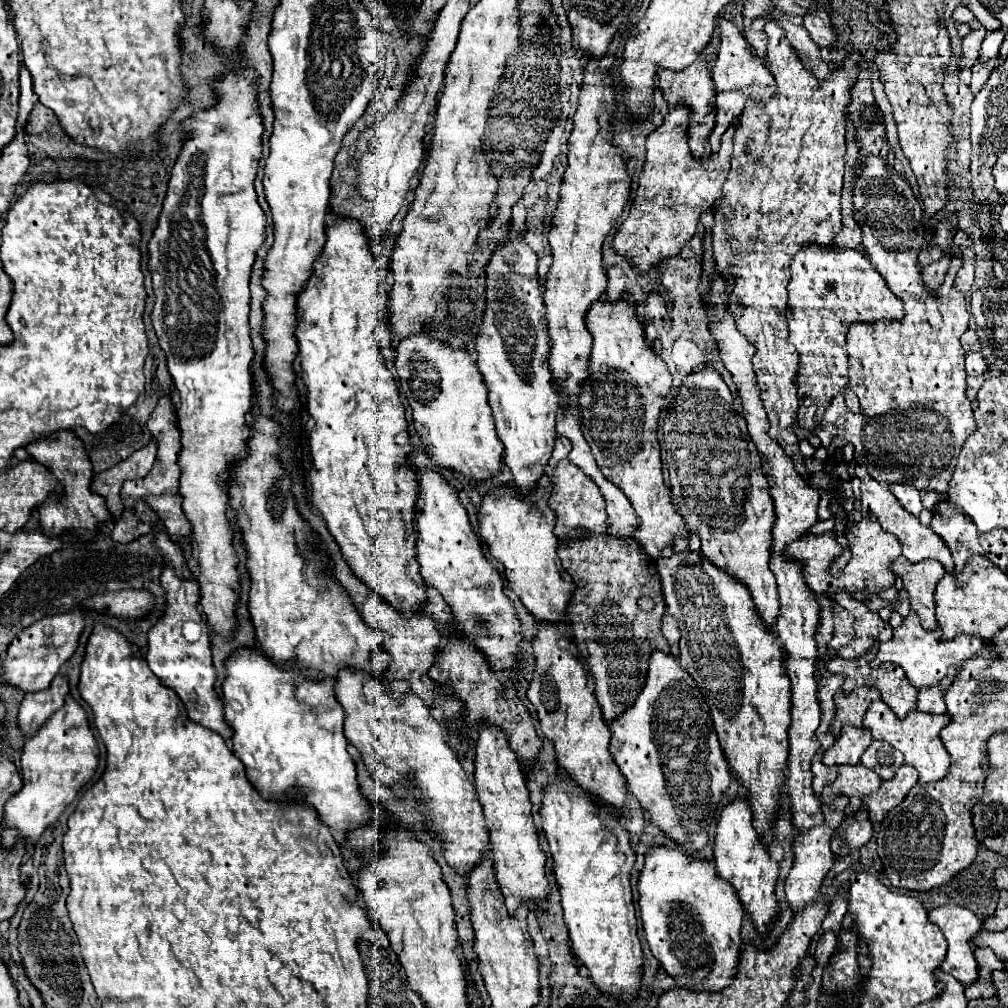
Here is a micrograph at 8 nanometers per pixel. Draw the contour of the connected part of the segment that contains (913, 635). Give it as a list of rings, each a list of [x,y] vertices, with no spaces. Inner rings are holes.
[[[910,612],[902,624],[894,630],[894,636],[890,642],[882,642],[878,652],[876,652],[876,658],[870,662],[872,668],[880,668],[880,664],[886,664],[886,662],[892,662],[896,666],[900,666],[904,672],[906,672],[906,678],[910,680],[912,686],[916,688],[922,688],[922,686],[934,686],[938,684],[946,670],[952,666],[952,664],[964,664],[966,660],[974,658],[978,652],[984,650],[984,646],[990,646],[990,642],[982,640],[982,638],[976,638],[976,636],[956,636],[952,640],[940,640],[940,634],[936,634],[936,630],[924,630],[920,626],[920,620],[916,616],[916,612]]]

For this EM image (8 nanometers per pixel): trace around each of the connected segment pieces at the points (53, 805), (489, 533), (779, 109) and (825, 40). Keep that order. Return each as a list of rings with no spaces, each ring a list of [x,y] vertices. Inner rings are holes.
[[[68,694],[64,706],[42,724],[42,728],[26,740],[21,755],[24,786],[6,802],[4,816],[4,848],[12,848],[16,836],[36,842],[40,834],[60,818],[66,806],[76,798],[78,790],[94,776],[98,768],[98,744],[90,730],[84,708]]]
[[[544,476],[538,482],[538,488],[532,492],[532,496],[520,498],[520,494],[510,486],[498,488],[496,494],[506,492],[506,496],[494,496],[494,492],[484,496],[478,520],[480,536],[488,544],[490,554],[506,568],[508,588],[520,598],[520,602],[538,622],[556,624],[564,622],[570,596],[574,594],[574,582],[564,574],[564,568],[556,554],[558,538],[552,532],[556,524],[556,514],[548,508],[550,490],[550,476]],[[532,500],[536,500],[536,504],[532,504]]]
[[[772,20],[766,22],[768,34],[768,70],[776,78],[776,94],[768,104],[748,100],[742,114],[742,122],[734,134],[732,170],[722,186],[722,196],[714,204],[714,228],[712,246],[716,258],[716,270],[728,274],[732,280],[732,304],[730,312],[736,318],[738,330],[758,348],[752,358],[752,368],[760,386],[760,398],[770,420],[768,436],[776,440],[786,456],[792,458],[796,470],[808,480],[804,456],[798,450],[798,438],[792,430],[794,416],[800,406],[796,374],[798,374],[798,352],[788,342],[786,324],[786,286],[790,282],[790,260],[800,248],[818,244],[830,246],[834,236],[842,230],[840,222],[840,192],[844,176],[844,152],[846,152],[846,106],[850,102],[850,88],[856,84],[858,68],[854,60],[848,60],[842,68],[834,68],[828,80],[814,78],[804,68],[796,52],[784,38],[784,30]]]
[[[822,8],[804,16],[804,28],[810,32],[810,38],[820,48],[828,48],[836,40],[836,34],[834,34],[832,24],[830,24],[830,16]]]

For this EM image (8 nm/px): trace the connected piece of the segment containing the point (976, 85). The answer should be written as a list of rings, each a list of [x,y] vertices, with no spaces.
[[[974,66],[974,68],[972,68],[972,92],[974,92],[974,94],[984,86],[988,74],[990,74],[990,72],[988,72],[984,66]]]

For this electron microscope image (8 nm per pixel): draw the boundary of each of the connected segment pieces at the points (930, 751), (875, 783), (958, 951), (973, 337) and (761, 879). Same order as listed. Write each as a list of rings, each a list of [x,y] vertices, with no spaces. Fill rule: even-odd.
[[[876,700],[868,712],[866,712],[866,718],[864,718],[864,726],[872,732],[872,738],[874,740],[886,740],[888,744],[892,744],[896,750],[900,750],[904,754],[904,762],[908,766],[914,766],[920,774],[920,784],[930,784],[930,782],[938,782],[940,778],[946,776],[948,772],[948,766],[950,766],[950,756],[946,754],[946,748],[944,744],[940,742],[940,730],[948,724],[950,716],[948,714],[942,714],[942,716],[936,716],[936,714],[926,714],[926,712],[918,712],[918,710],[912,710],[906,714],[906,718],[898,718],[882,700]]]
[[[862,764],[858,766],[840,766],[838,768],[838,778],[822,790],[822,802],[832,804],[834,798],[846,796],[850,800],[848,804],[848,814],[854,814],[862,806],[862,798],[866,794],[872,794],[878,790],[882,780],[876,776],[874,770],[864,768]]]
[[[944,904],[928,914],[948,940],[948,954],[940,968],[964,986],[978,980],[978,964],[972,952],[972,938],[982,930],[982,920],[968,908]]]
[[[966,330],[962,336],[962,347],[966,352],[980,352],[980,340],[974,330]]]
[[[734,800],[722,810],[716,842],[714,842],[714,864],[720,878],[730,882],[736,890],[736,896],[744,904],[754,928],[760,934],[768,932],[768,924],[778,914],[778,902],[774,896],[774,886],[778,880],[778,864],[770,858],[766,846],[752,826],[752,812],[748,800]]]

